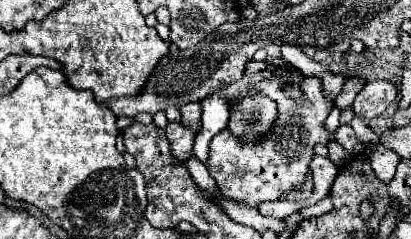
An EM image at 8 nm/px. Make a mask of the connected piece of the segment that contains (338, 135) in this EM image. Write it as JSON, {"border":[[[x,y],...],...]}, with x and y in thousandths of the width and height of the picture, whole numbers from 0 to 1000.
{"border":[[[662,310],[662,326],[642,326],[623,360],[564,393],[560,452],[574,444],[599,402],[618,402],[628,385],[652,402],[676,444],[676,494],[667,502],[662,544],[613,603],[589,603],[555,536],[545,536],[540,552],[530,552],[516,577],[501,703],[550,828],[594,845],[603,862],[623,862],[628,845],[642,845],[642,837],[676,837],[696,803],[735,795],[735,770],[740,770],[745,720],[749,720],[749,686],[764,653],[769,603],[798,603],[803,586],[813,586],[847,636],[861,636],[861,644],[886,636],[891,611],[871,586],[856,527],[827,519],[813,561],[803,561],[788,536],[788,510],[803,477],[808,427],[788,410],[779,326],[745,326],[740,343],[730,343],[740,418],[715,418],[710,402],[701,402],[691,385],[696,351],[701,343],[691,326],[681,326],[681,310]]]}

